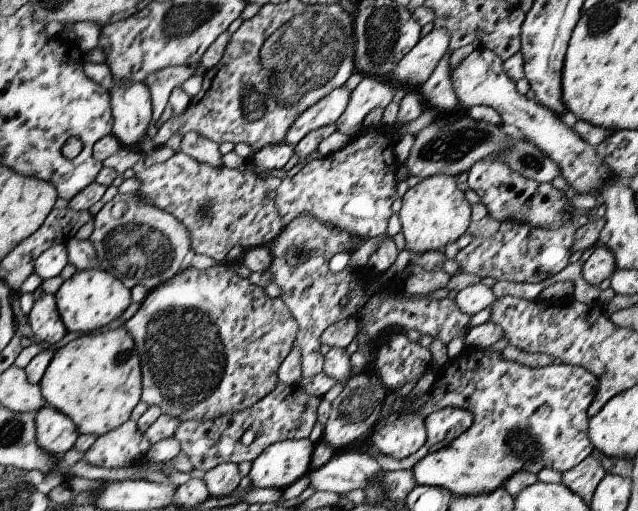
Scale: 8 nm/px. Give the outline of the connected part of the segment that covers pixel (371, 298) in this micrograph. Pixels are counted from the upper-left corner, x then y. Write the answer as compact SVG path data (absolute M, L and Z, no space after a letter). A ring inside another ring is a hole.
M302 214L298 218L294 218L288 226L283 227L282 232L278 234L278 238L271 242L268 246L272 252L272 264L270 264L270 274L272 274L272 282L280 286L282 294L280 298L289 308L292 316L297 320L298 334L294 340L294 346L300 348L301 370L303 378L316 376L323 371L323 355L320 353L320 336L330 326L336 324L340 319L356 317L358 321L358 331L364 332L370 348L374 349L382 340L388 337L392 332L404 332L409 330L419 330L422 335L432 336L432 338L442 340L444 344L450 344L456 336L466 336L470 330L471 316L463 313L454 299L444 298L441 300L432 300L426 298L425 295L411 295L406 291L402 292L402 284L400 281L402 275L390 275L389 279L381 277L381 275L371 275L365 271L358 272L356 269L346 267L337 273L332 272L328 268L328 262L334 254L346 251L352 253L357 250L358 242L361 238L352 236L336 226L326 226L320 220L316 220L310 214ZM350 296L350 302L342 307L340 301Z

